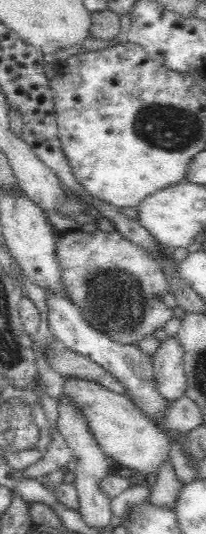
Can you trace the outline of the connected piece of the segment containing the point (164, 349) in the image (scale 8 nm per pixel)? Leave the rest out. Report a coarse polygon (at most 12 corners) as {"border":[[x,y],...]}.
{"border":[[167,335],[151,355],[157,389],[185,395],[184,349]]}

